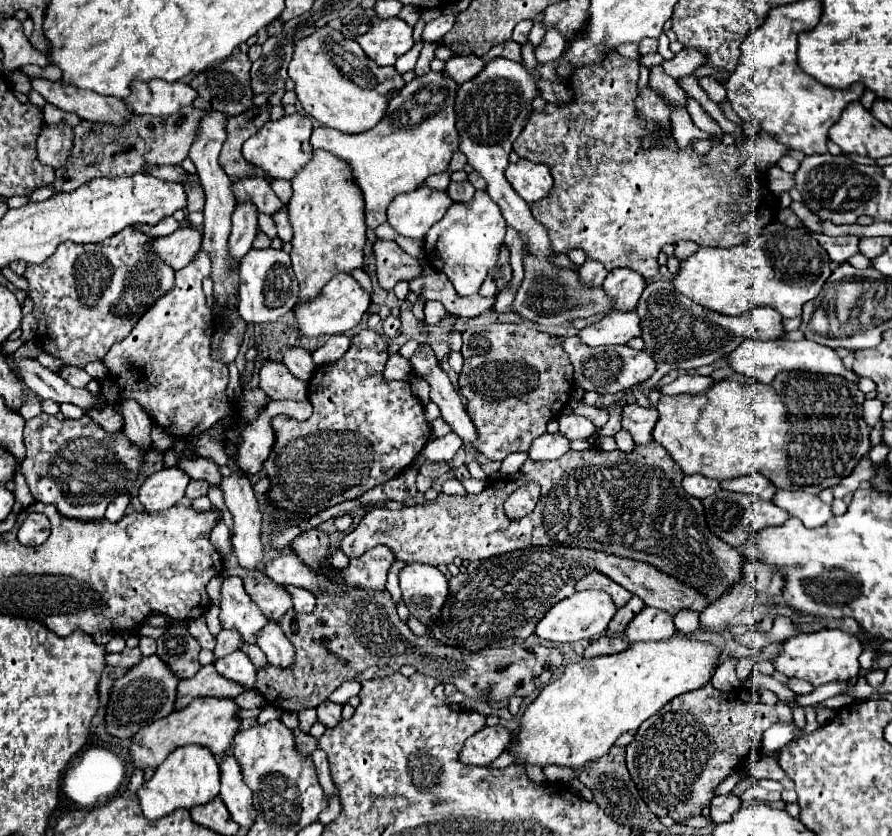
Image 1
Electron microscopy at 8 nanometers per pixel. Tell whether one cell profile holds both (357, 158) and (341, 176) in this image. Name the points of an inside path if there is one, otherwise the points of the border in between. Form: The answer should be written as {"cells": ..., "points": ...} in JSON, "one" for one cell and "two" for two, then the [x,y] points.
{"cells":"two","points":[[317,147],[335,154],[338,158],[343,158],[351,166],[356,184],[360,187],[364,197],[367,229]]}

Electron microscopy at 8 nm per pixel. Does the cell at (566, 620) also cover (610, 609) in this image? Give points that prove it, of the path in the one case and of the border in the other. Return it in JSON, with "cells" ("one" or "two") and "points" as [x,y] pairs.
{"cells":"one","points":[[588,612]]}

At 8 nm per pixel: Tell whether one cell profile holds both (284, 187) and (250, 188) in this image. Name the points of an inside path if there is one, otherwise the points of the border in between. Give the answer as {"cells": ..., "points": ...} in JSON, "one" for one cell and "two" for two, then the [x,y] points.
{"cells":"two","points":[[271,183],[272,190],[274,190],[276,196],[278,196],[278,198],[280,198],[282,202],[287,203]]}

